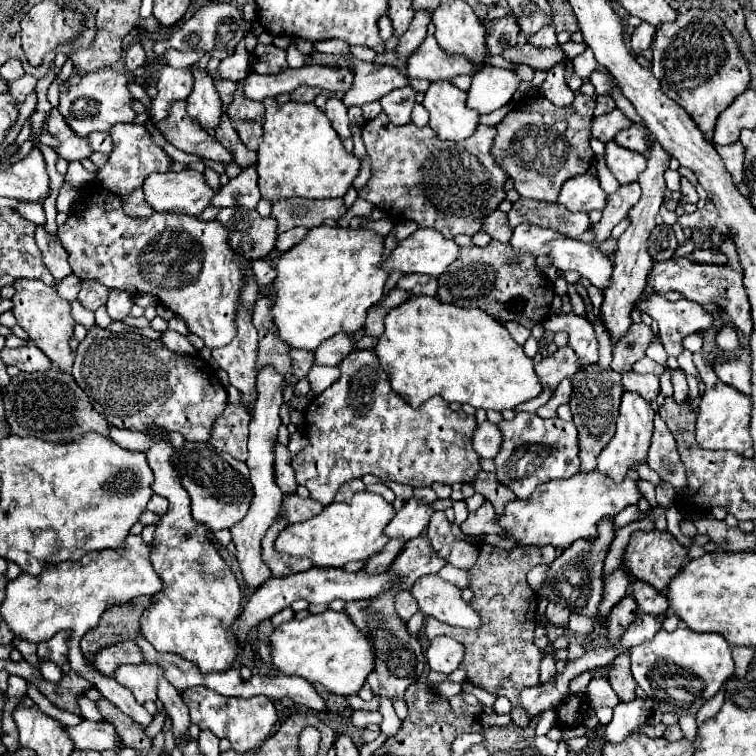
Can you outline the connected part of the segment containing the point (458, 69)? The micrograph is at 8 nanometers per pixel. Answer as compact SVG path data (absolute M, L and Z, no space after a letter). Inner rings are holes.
M429 35L423 43L423 49L417 49L409 59L407 59L407 73L411 77L427 79L427 81L437 81L437 79L447 79L451 81L453 77L467 73L475 75L483 67L471 67L463 55L447 55L439 47L439 43Z

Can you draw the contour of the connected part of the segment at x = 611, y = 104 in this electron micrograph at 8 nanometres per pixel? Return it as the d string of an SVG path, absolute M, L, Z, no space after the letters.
M597 97L597 103L595 103L595 117L599 115L607 115L609 111L615 109L615 101L611 97Z

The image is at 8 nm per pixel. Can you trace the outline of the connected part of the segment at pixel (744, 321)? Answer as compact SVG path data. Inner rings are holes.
M673 257L667 261L655 261L651 271L649 271L649 283L653 285L653 289L657 293L665 295L667 291L677 291L685 299L697 301L697 303L699 303L699 299L713 299L715 305L719 305L727 311L727 315L731 317L737 331L749 337L753 331L751 313L749 313L751 307L749 307L741 279L743 279L743 273L739 267L733 267L733 265L699 265L687 257Z

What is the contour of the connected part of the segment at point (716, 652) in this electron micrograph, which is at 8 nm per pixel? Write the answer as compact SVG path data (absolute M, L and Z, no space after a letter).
M677 627L673 633L659 629L649 643L635 645L629 653L631 671L639 687L663 713L679 717L695 715L735 671L731 647L723 635L695 633L687 627Z

